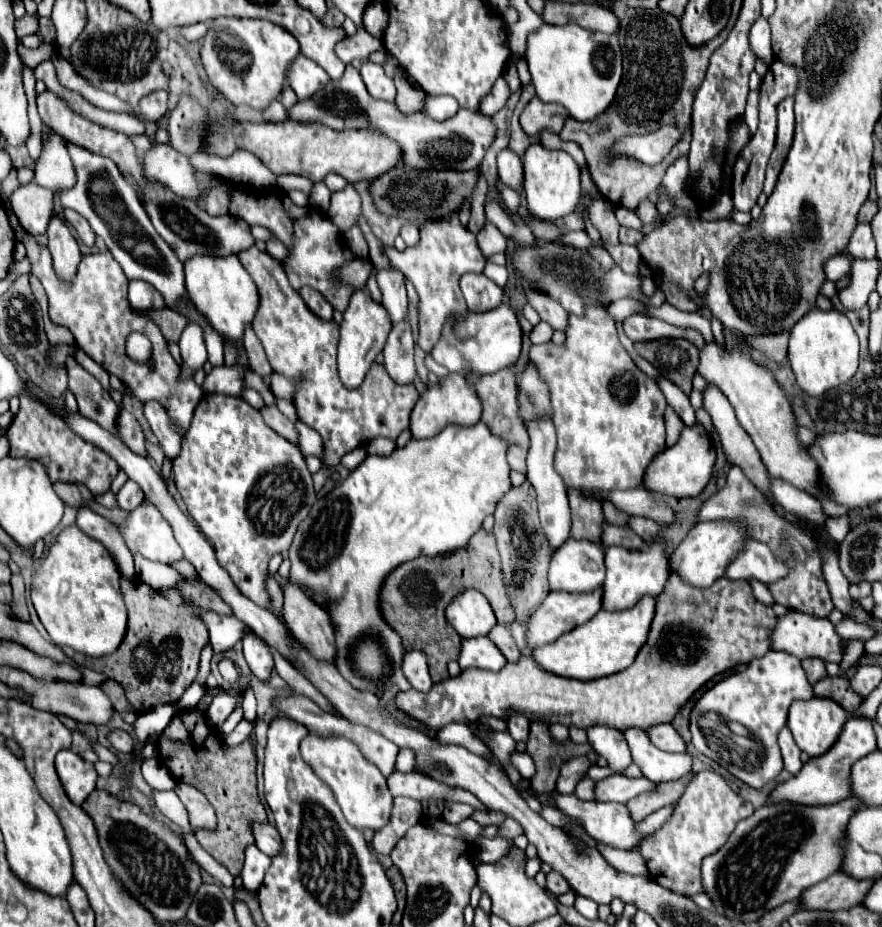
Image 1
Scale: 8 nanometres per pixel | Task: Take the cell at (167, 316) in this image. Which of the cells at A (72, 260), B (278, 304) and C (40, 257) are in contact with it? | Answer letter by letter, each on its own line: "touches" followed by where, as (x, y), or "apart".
A: apart
B: apart
C: touches (158, 326)

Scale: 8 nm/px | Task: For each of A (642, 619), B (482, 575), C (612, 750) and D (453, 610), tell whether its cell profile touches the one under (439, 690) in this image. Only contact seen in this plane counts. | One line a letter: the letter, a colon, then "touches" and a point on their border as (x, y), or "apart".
A: touches (601, 676)
B: touches (441, 680)
C: touches (605, 725)
D: apart

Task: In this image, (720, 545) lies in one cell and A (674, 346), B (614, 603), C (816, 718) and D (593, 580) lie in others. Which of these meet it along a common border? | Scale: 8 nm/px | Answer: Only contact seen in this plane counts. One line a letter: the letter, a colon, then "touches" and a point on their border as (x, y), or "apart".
A: apart
B: touches (668, 566)
C: apart
D: apart

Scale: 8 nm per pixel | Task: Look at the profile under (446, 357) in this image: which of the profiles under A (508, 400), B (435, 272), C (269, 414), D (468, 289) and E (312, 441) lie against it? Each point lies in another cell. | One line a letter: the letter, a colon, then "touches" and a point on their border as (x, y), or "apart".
A: touches (496, 371)
B: touches (437, 340)
C: apart
D: touches (487, 310)
E: apart

